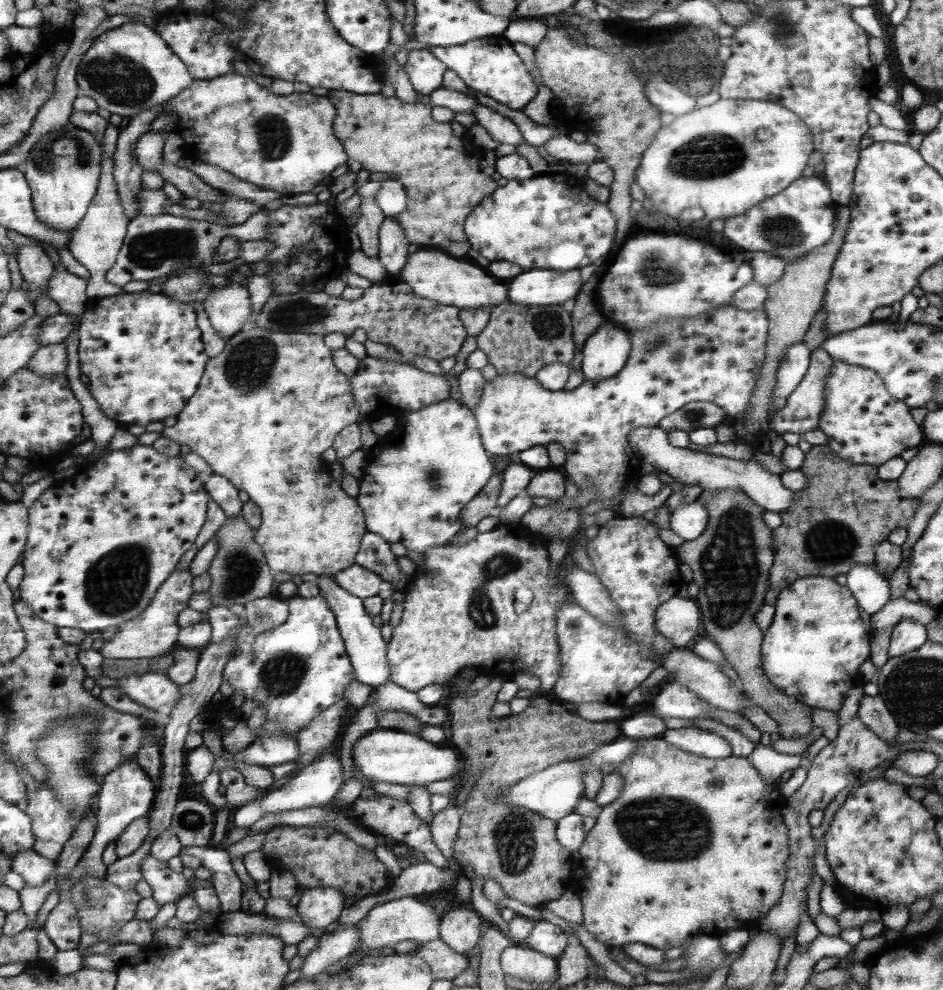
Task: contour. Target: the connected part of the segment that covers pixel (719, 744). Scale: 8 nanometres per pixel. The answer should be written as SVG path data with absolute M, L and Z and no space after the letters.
M699 727L665 729L661 737L671 746L689 751L691 755L702 756L702 758L723 759L733 754L730 743L722 735L701 730Z

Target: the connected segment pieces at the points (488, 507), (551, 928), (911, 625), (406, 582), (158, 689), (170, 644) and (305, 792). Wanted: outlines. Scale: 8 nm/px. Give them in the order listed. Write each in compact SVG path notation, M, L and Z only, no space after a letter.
M490 476L485 486L477 492L459 511L462 529L475 526L482 518L489 516L496 510L496 500L500 491L501 476Z
M534 921L532 931L521 944L557 960L566 949L567 934L554 923Z
M901 619L891 629L888 658L915 650L926 641L926 630L922 624L911 619Z
M366 532L359 542L354 564L374 572L383 582L389 582L393 590L405 592L413 579L413 575L405 575L399 571L395 557L389 544L380 536Z
M156 672L132 674L118 679L118 686L135 704L156 710L167 702L177 705L179 694L177 685L173 685L166 675Z
M175 568L169 577L159 585L153 600L137 617L121 624L118 632L100 648L104 657L115 659L142 659L155 657L160 652L171 651L177 646L178 630L177 614L187 608L186 602L191 596L191 581L193 576L188 568Z
M323 754L319 760L309 763L309 766L297 772L291 780L282 785L279 789L269 791L265 794L263 800L257 800L257 802L251 802L237 807L235 812L233 812L233 827L251 827L265 814L276 814L287 810L299 810L301 808L311 808L314 806L327 807L333 797L335 797L341 784L342 768L339 758L336 759L336 757L331 754Z

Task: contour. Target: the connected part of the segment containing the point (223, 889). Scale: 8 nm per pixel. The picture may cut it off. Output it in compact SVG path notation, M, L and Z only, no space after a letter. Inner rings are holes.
M208 845L182 846L180 854L197 857L200 866L210 872L208 885L213 888L223 913L239 911L241 908L241 881L233 870L230 858L224 847Z

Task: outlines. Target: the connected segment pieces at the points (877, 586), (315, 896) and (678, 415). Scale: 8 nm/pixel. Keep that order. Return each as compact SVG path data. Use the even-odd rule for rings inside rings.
M855 565L845 573L845 584L858 599L860 609L867 614L875 614L890 597L888 582L868 565Z
M335 887L304 889L299 894L296 911L309 928L331 928L343 909L343 892Z
M691 402L675 410L675 413L667 414L658 423L658 426L665 431L682 430L691 432L696 428L714 428L725 418L721 408L711 402Z

